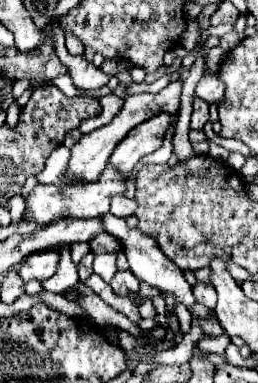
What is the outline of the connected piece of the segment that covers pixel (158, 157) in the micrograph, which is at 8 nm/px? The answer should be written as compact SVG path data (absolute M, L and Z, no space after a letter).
M174 117L174 123L172 123L172 127L168 129L168 131L166 132L166 137L164 137L164 141L162 144L163 146L160 149L156 150L154 153L146 155L141 160L138 161L138 163L135 165L135 167L132 170L131 179L135 179L134 176L136 176L137 173L145 165L148 164L164 165L167 163L173 152L172 139L175 131L176 121L177 117Z

